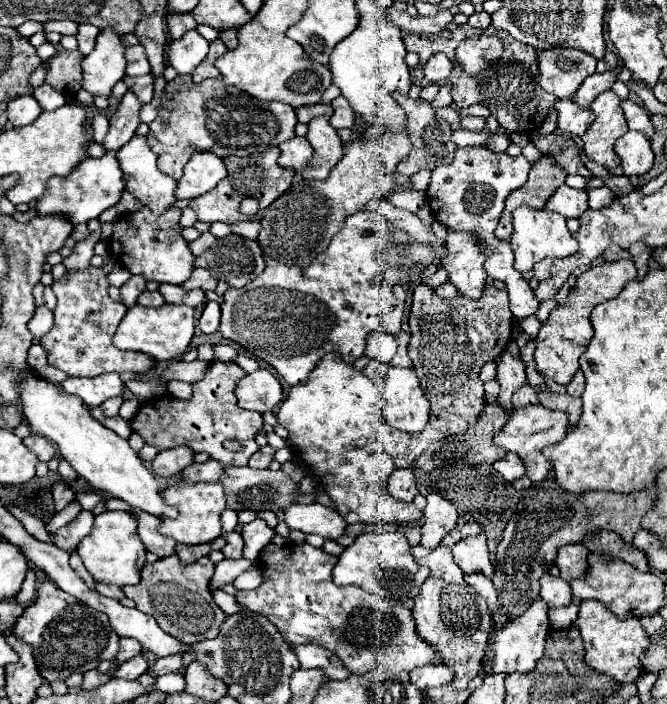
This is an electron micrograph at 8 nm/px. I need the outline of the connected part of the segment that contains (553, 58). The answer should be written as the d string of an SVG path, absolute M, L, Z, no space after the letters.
M546 49L538 53L540 87L558 99L572 97L582 81L596 73L596 59L576 49Z

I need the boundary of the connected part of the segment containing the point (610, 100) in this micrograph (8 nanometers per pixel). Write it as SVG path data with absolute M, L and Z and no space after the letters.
M604 91L590 107L596 113L596 119L582 137L584 153L594 163L612 171L620 165L620 159L614 153L614 143L628 131L622 99L614 91Z

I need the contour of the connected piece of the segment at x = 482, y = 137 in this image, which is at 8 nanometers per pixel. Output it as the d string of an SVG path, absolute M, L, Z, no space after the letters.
M456 129L456 131L452 133L452 141L456 143L456 147L484 145L484 143L486 143L486 135L488 135L488 133L474 133L474 131L462 131L462 129Z

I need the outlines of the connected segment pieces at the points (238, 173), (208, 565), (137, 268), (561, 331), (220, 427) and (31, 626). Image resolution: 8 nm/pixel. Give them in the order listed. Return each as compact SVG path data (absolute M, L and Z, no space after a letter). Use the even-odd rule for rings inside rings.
M270 147L260 155L250 155L250 157L224 157L224 165L228 169L228 175L208 193L204 193L204 197L196 197L190 201L190 207L196 211L198 221L204 223L214 223L214 221L222 221L222 223L240 223L240 221L248 221L252 217L244 215L240 211L240 203L246 197L258 199L260 203L260 211L254 215L254 219L260 219L264 209L268 205L272 205L292 183L292 169L284 169L278 165L278 155L280 149L278 147Z
M172 555L172 557L158 559L156 563L144 565L144 569L142 569L142 581L138 585L134 585L134 587L124 587L124 593L126 593L126 597L130 597L136 603L136 609L152 615L158 621L158 625L168 635L172 635L174 639L178 639L184 645L194 645L198 641L214 639L220 633L222 621L226 619L226 615L222 613L222 609L212 601L212 593L208 589L208 581L210 581L212 573L214 573L214 563L208 557L200 557L196 563L186 565L176 555Z
M142 207L134 213L120 215L114 223L114 235L108 241L110 253L122 263L130 273L142 275L148 281L174 283L182 285L194 269L194 255L188 249L188 243L180 235L178 221L182 211L178 207L166 209L162 215L154 215L148 207Z
M624 259L614 261L614 263L602 263L602 265L588 269L586 273L582 273L578 277L576 285L570 289L566 303L556 307L540 327L540 333L536 337L536 351L534 351L536 369L540 373L544 371L556 383L568 385L568 381L580 369L578 359L584 353L584 349L588 347L588 341L592 339L590 313L592 313L594 305L616 297L624 289L624 285L634 279L636 279L636 265L634 265L634 261L624 261Z
M212 361L206 371L206 377L194 385L192 399L180 401L170 395L150 399L144 407L138 409L138 413L130 421L132 431L140 433L146 443L156 445L158 449L172 449L184 445L194 453L206 451L212 459L218 459L224 465L248 465L250 455L258 449L254 435L262 429L262 417L260 413L244 411L236 405L234 387L236 381L244 375L246 373L236 363ZM224 441L236 441L242 445L242 449L228 451L222 447Z
M44 581L38 587L36 599L18 617L14 633L18 639L32 645L36 665L46 681L64 681L74 671L86 673L96 669L100 661L114 659L120 639L108 625L108 617L104 613L92 611L88 605L76 601L54 581Z

